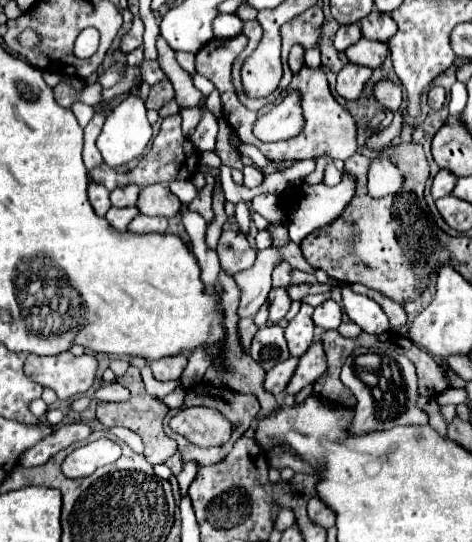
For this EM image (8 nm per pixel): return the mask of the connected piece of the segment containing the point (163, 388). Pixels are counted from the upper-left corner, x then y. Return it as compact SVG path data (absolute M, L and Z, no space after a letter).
M145 365L145 367L141 369L141 377L143 377L143 381L145 381L147 393L149 393L149 395L155 395L155 397L159 397L159 399L163 399L167 393L171 393L175 387L181 385L181 381L157 381L157 379L153 377L149 365Z

